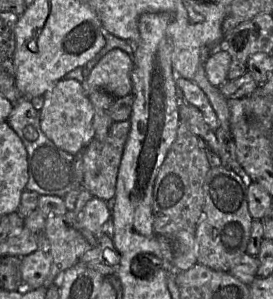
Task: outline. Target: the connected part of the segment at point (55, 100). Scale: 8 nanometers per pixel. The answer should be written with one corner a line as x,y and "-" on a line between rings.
61,79
44,95
40,110
40,127
43,133
60,149
78,155
95,137
94,107
83,89
75,79

